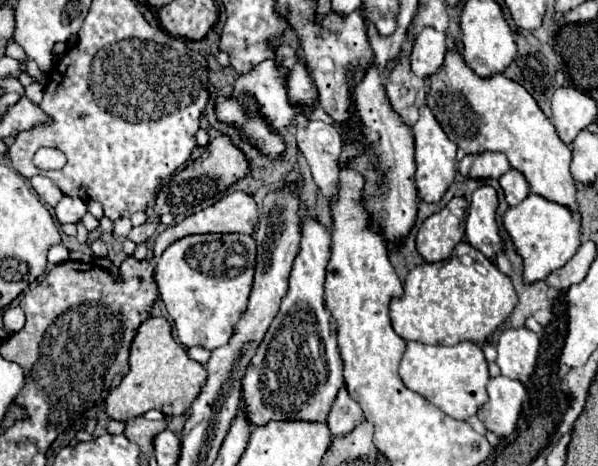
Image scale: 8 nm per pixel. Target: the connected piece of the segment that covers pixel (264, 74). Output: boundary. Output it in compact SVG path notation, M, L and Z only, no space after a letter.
M265 60L251 72L237 78L233 96L241 96L243 92L249 92L261 104L261 114L277 130L287 128L291 120L303 110L301 106L289 104L285 78L281 76L281 70L277 70L273 60Z

